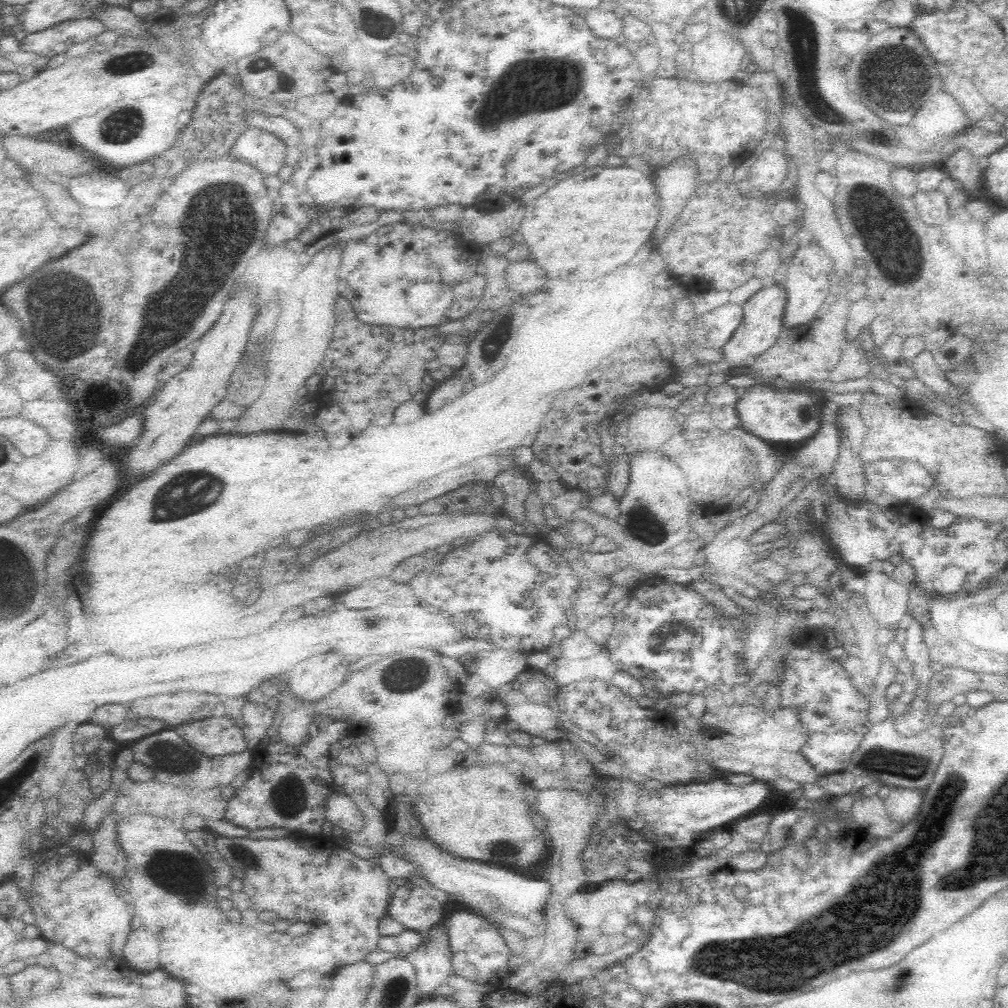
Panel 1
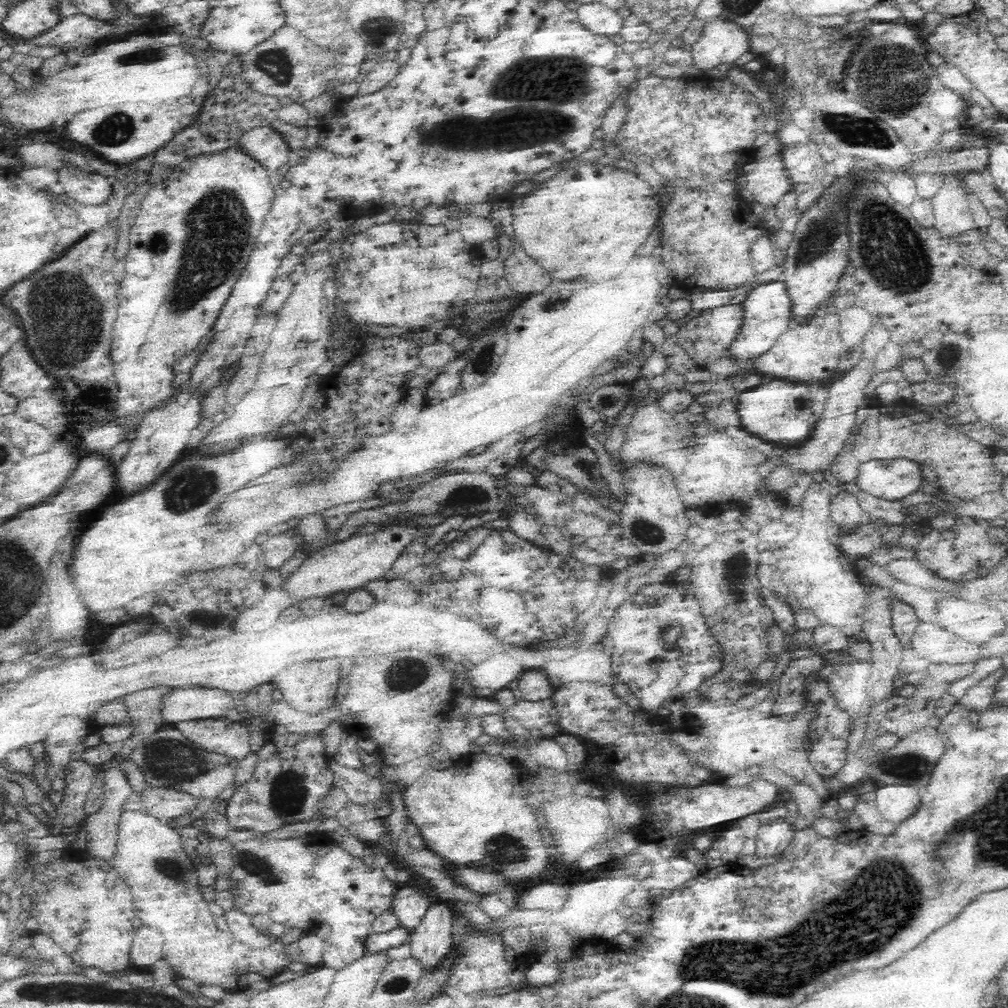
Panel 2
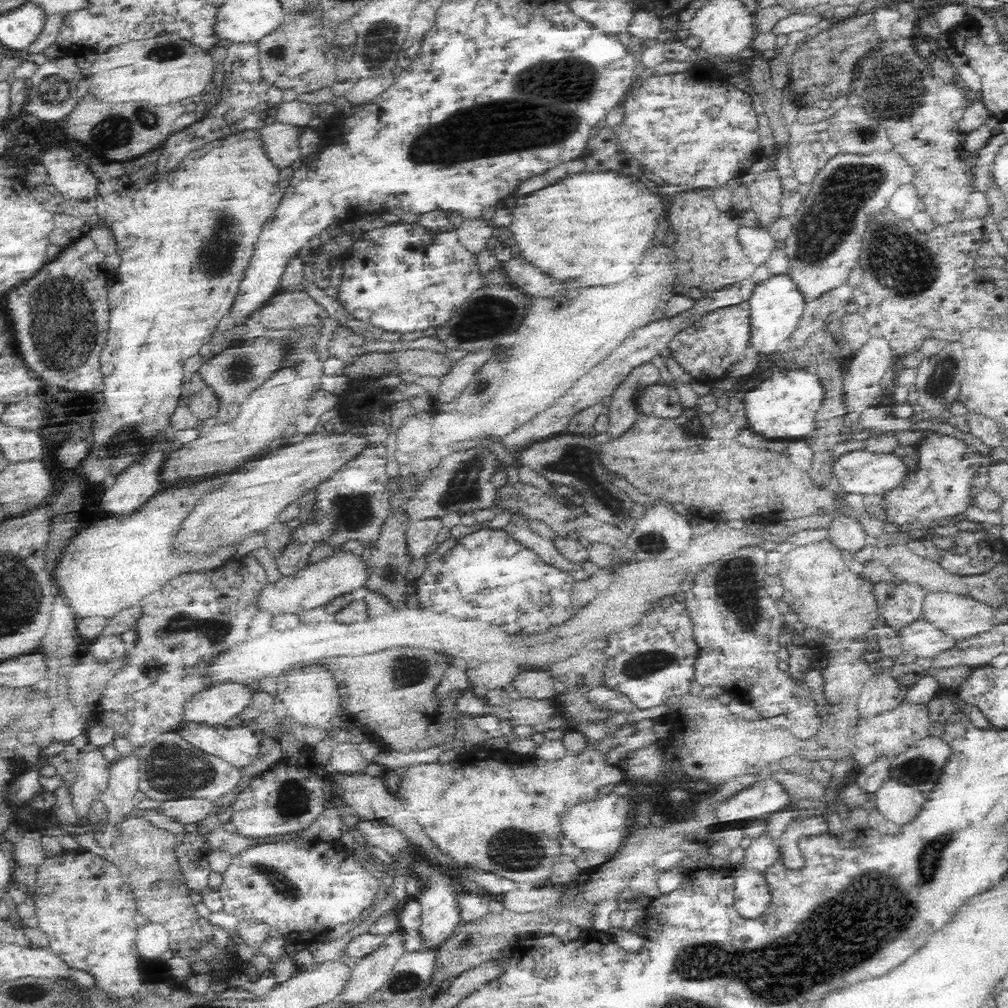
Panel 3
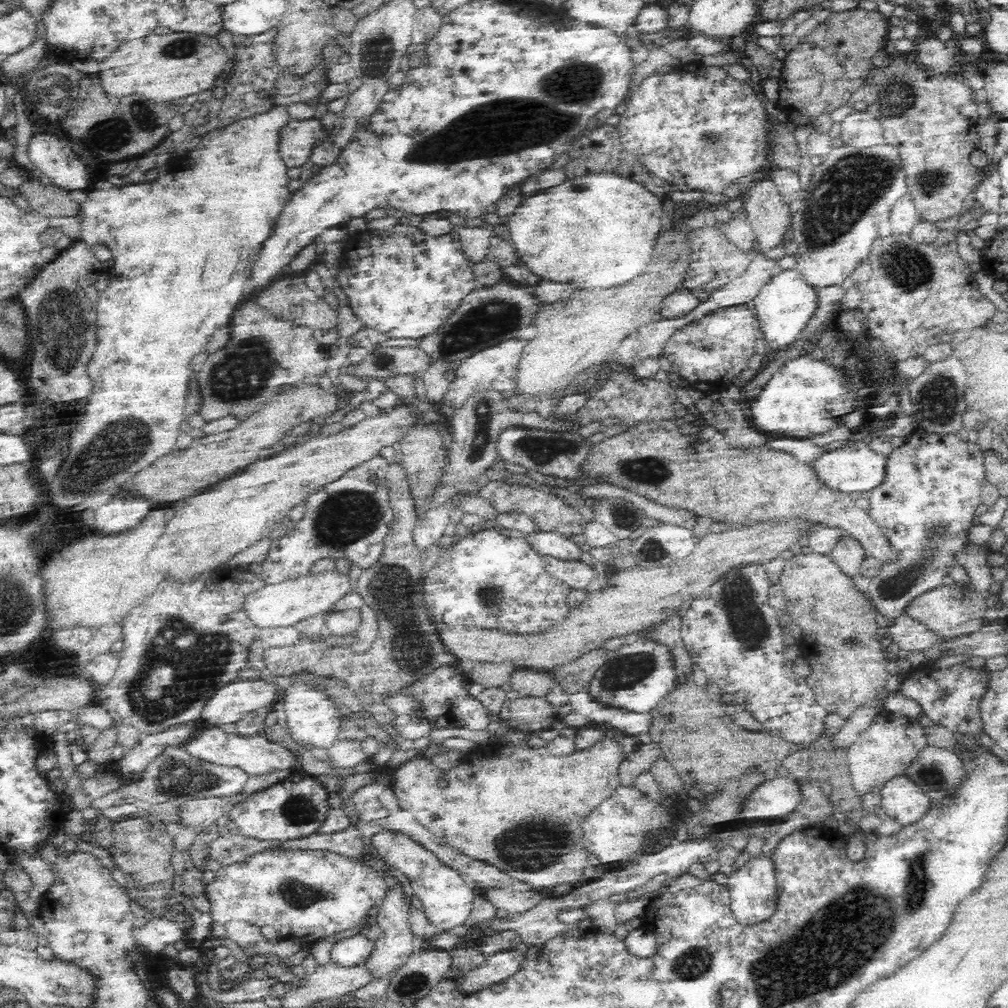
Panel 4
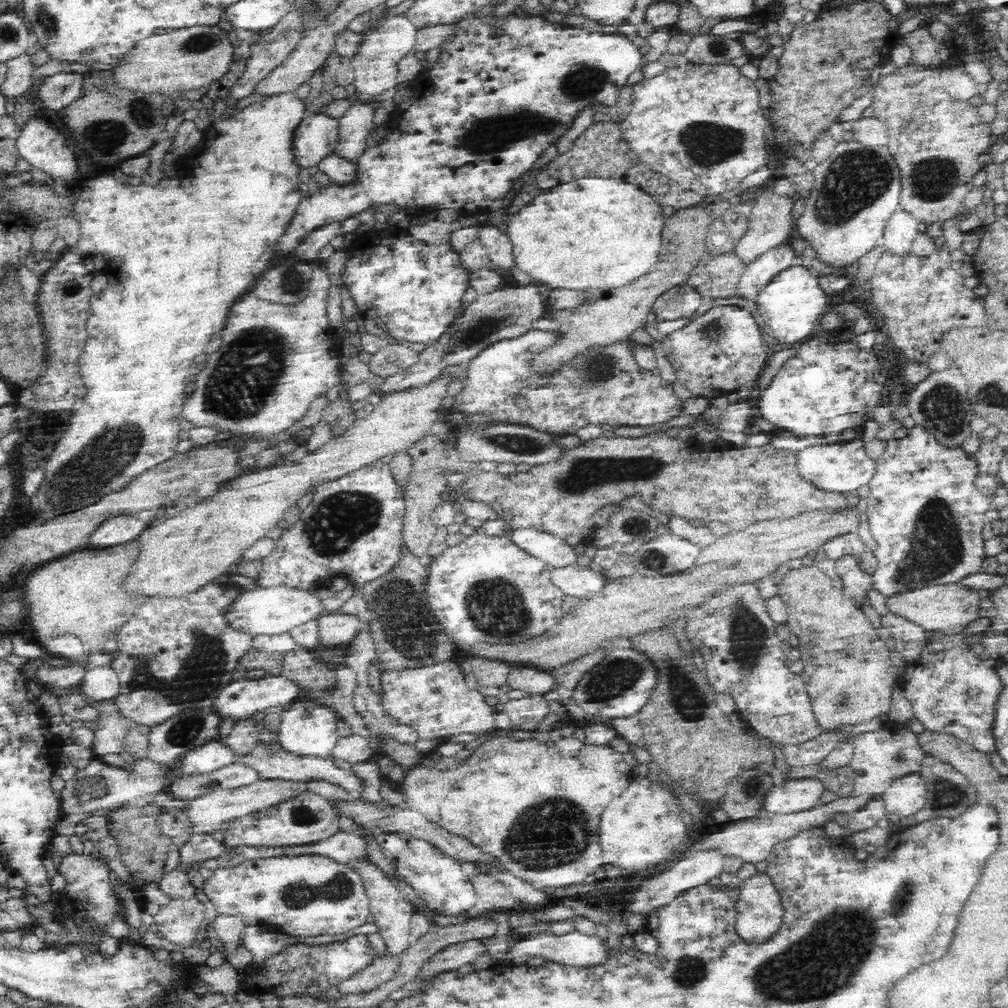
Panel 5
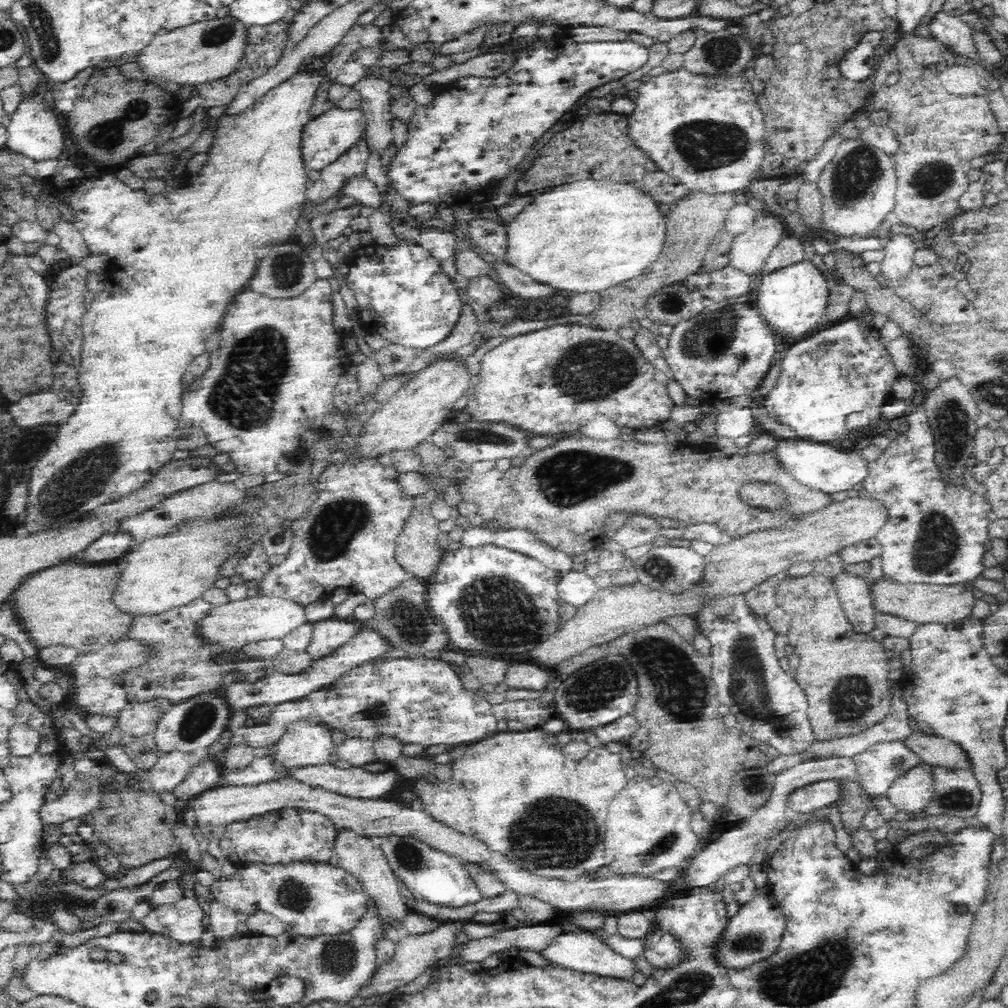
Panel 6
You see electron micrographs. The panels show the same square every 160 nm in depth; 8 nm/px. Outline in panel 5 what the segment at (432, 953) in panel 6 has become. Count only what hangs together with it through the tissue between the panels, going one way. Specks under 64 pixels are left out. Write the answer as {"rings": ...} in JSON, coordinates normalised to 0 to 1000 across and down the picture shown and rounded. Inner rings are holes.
{"rings":[[[375,948],[359,962],[345,967],[343,970],[338,970],[332,978],[328,978],[328,981],[330,984],[337,984],[337,986],[369,982],[373,977],[379,976],[390,967],[397,951],[398,948],[391,948],[391,950]]]}

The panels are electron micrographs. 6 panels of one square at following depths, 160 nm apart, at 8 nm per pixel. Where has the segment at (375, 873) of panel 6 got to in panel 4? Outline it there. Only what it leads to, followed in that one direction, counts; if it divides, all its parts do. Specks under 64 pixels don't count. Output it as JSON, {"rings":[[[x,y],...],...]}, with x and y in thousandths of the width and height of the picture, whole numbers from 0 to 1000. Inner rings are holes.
{"rings":[[[386,883],[377,894],[373,913],[379,926],[372,934],[372,940],[365,952],[360,956],[368,968],[368,972],[385,970],[411,944],[413,931],[409,928],[406,918],[406,901],[408,897],[403,886],[395,883]]]}

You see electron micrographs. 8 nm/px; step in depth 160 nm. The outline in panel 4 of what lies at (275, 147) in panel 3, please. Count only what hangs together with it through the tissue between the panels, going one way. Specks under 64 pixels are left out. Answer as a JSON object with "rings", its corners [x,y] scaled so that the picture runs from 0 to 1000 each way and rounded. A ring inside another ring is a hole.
{"rings":[[[310,117],[302,120],[287,120],[276,131],[276,155],[284,167],[300,165],[307,159],[310,146],[317,138],[325,137],[317,119]]]}

